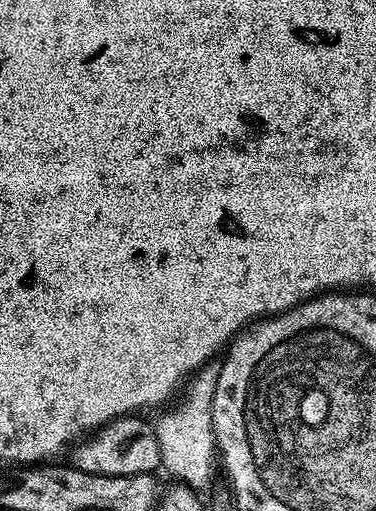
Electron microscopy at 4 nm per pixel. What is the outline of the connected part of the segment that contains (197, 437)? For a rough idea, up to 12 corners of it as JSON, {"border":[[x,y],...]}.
{"border":[[204,366],[178,409],[162,415],[161,467],[204,493],[216,472],[212,398]]}

